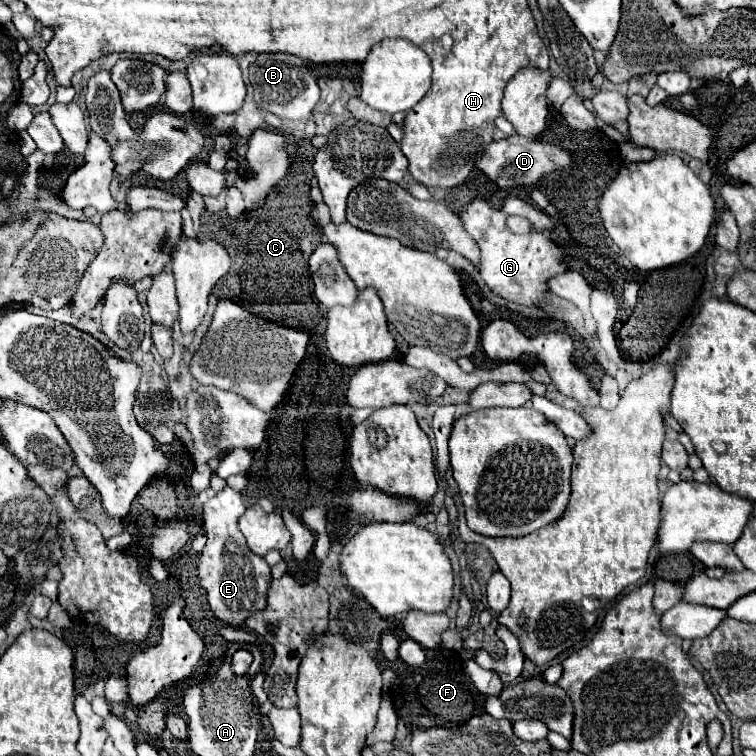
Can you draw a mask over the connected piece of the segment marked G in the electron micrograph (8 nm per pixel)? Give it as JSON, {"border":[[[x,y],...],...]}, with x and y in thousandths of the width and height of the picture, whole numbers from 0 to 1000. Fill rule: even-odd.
{"border":[[[671,259],[668,272],[660,278],[649,275],[642,265],[628,262],[610,283],[610,291],[612,291],[612,299],[618,302],[618,307],[626,315],[631,315],[631,323],[636,328],[636,344],[639,344],[636,365],[639,365],[642,376],[649,381],[652,389],[657,389],[668,397],[679,397],[681,402],[689,402],[689,405],[713,402],[716,397],[721,397],[721,386],[726,381],[724,378],[726,368],[745,362],[750,357],[745,333],[735,321],[724,317],[718,310],[718,304],[729,304],[726,286],[713,280],[710,275],[700,272],[697,267],[692,267],[684,259]],[[679,283],[694,286],[697,291],[702,291],[708,304],[700,310],[689,310],[689,312],[673,307],[671,288]]]}

